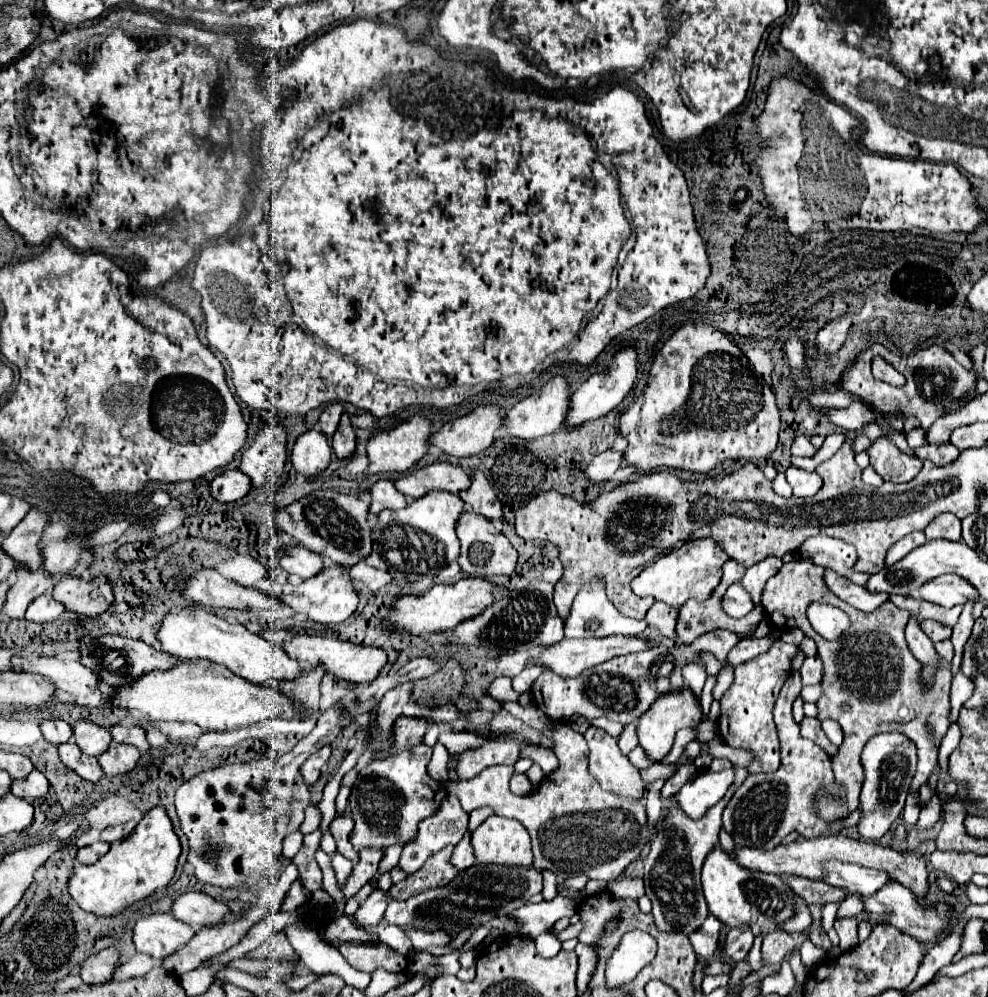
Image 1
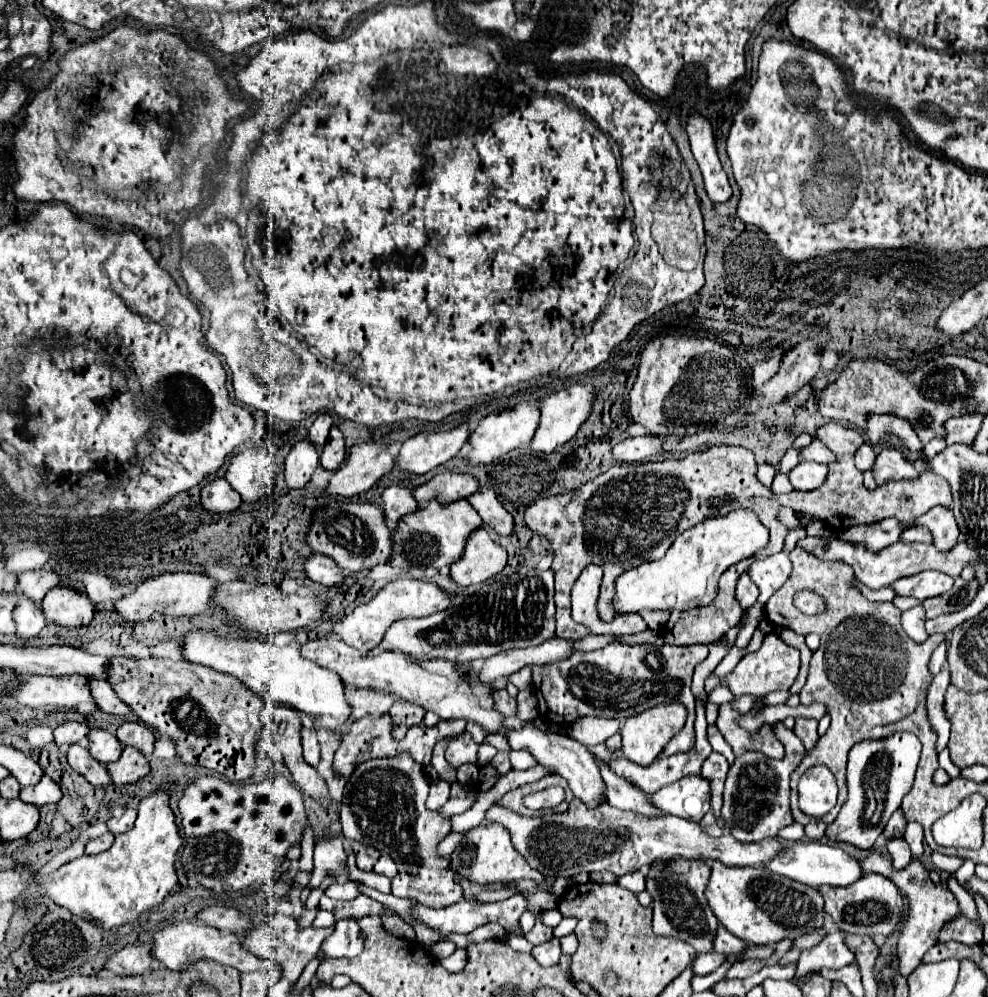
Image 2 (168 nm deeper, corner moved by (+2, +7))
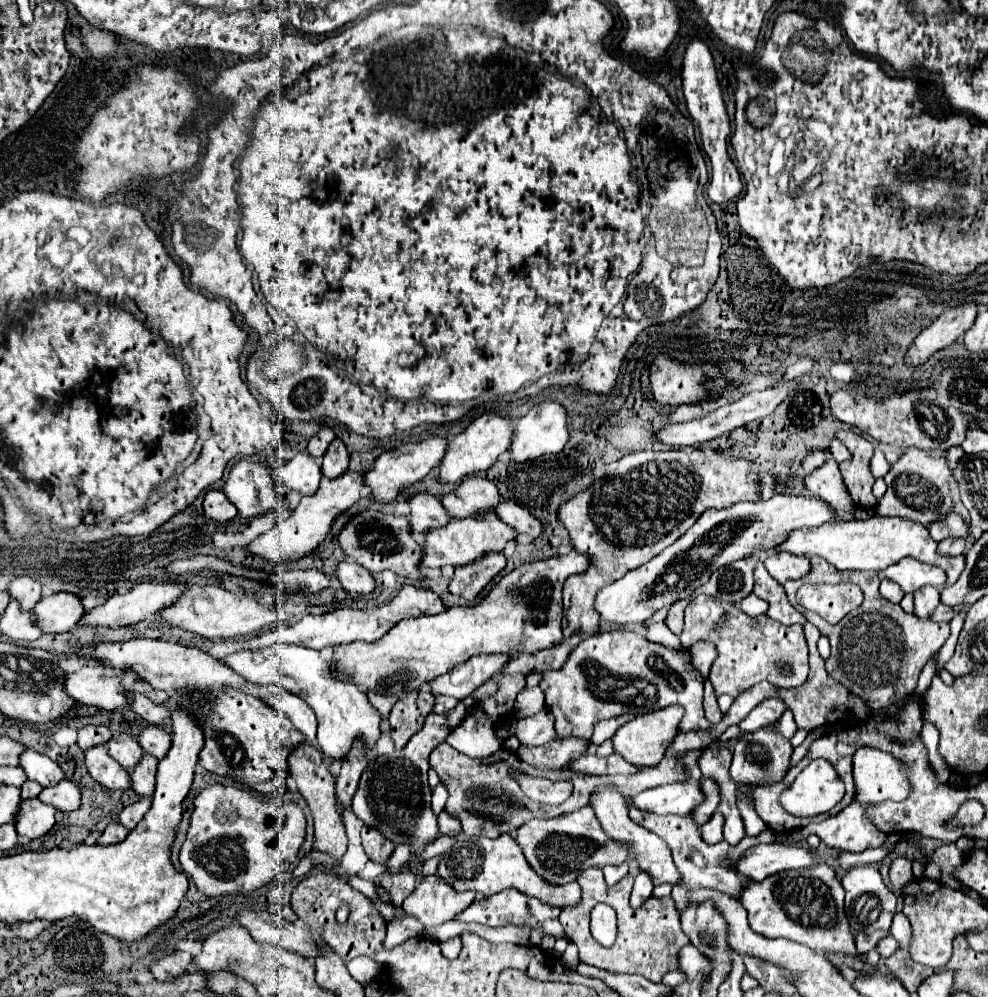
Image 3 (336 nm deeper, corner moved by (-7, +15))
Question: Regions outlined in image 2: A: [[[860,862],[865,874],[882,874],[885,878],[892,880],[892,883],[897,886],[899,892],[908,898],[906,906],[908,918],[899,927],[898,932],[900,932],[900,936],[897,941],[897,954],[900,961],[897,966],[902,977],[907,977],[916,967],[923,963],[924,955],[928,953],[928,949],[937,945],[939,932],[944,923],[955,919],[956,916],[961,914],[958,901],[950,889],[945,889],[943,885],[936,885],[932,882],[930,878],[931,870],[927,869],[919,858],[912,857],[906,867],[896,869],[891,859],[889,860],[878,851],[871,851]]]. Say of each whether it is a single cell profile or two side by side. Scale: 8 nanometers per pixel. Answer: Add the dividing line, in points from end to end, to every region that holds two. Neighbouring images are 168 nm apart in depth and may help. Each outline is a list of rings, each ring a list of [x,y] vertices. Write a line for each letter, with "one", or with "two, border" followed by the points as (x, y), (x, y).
A: one

